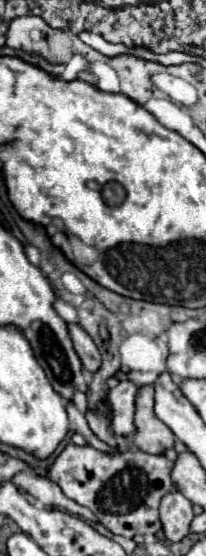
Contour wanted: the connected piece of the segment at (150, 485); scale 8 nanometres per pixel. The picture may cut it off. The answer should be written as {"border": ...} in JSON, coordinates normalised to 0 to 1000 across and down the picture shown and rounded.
{"border":[[[330,799],[233,845],[233,860],[282,867],[301,885],[379,906],[437,914],[476,939],[534,957],[592,964],[757,960],[786,953],[767,910],[786,892],[864,885],[825,863],[825,835],[806,820],[738,820],[689,809],[621,809],[563,820],[456,809],[447,802]]]}

